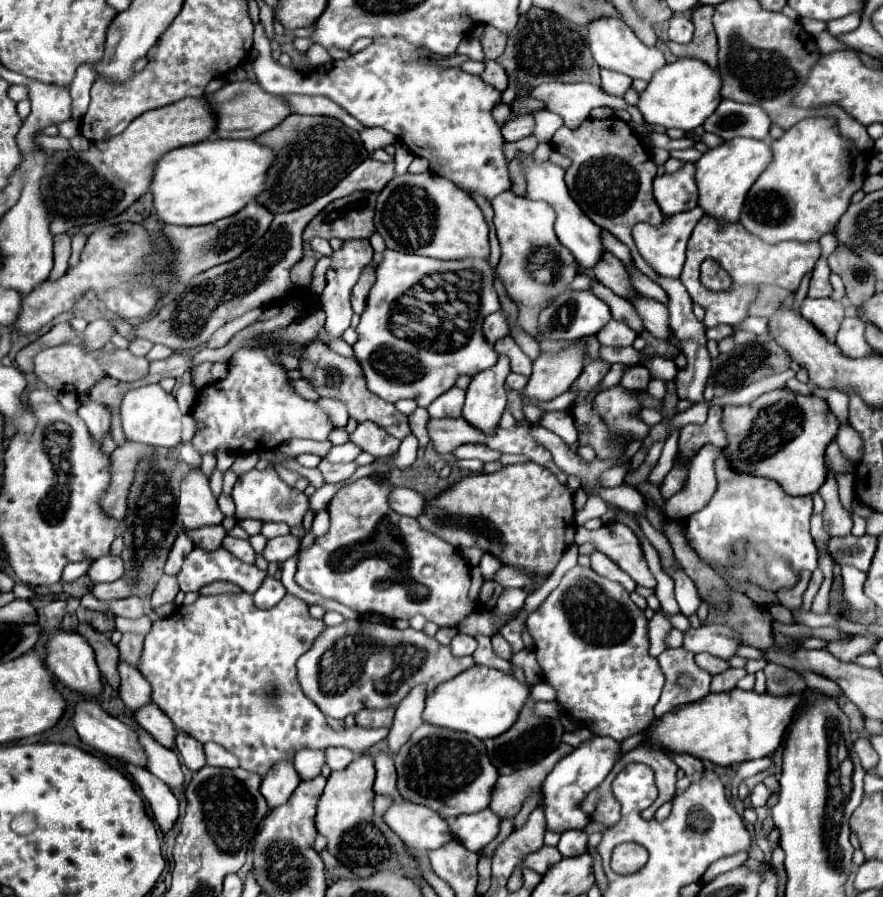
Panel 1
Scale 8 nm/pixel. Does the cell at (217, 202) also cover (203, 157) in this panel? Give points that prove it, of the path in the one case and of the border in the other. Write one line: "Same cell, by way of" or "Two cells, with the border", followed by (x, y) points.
Same cell, by way of (216, 174)

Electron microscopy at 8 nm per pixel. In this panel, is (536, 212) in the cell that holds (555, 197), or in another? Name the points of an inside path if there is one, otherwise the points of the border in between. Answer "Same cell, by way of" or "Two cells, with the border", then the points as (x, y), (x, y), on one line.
Two cells, with the border (526, 198), (532, 201), (546, 202), (554, 209), (554, 233), (558, 241), (575, 257), (578, 265)

